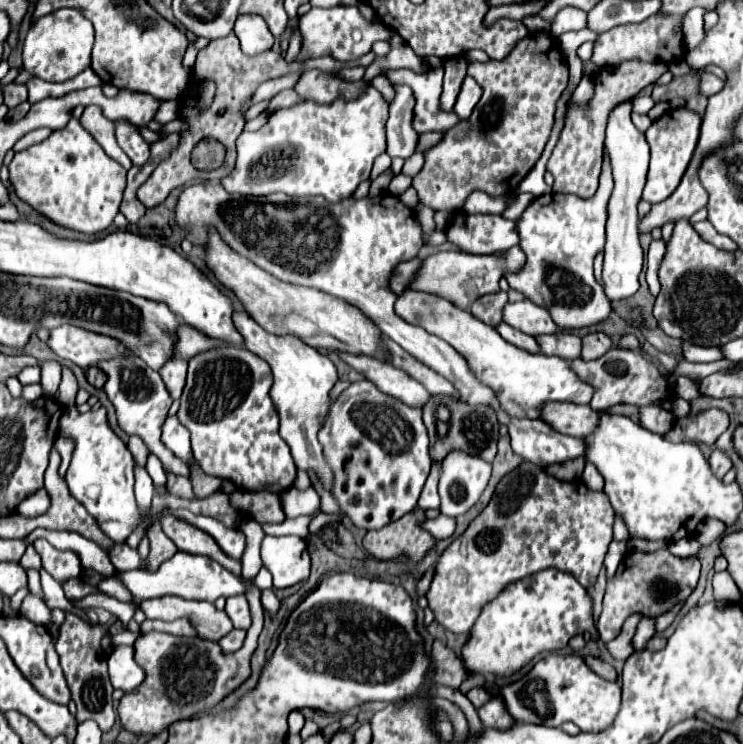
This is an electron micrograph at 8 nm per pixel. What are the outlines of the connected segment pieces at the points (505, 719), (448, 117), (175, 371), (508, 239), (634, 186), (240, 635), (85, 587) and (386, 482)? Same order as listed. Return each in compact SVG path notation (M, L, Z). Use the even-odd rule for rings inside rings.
M493 696L477 712L479 712L481 722L487 726L511 726L515 722L513 718L509 718L509 712L505 710L505 704L499 696Z
M433 68L429 74L417 74L409 69L382 72L393 84L407 84L416 99L413 130L417 134L429 130L449 130L459 122L455 112L443 112L439 108L443 68Z
M173 358L169 360L161 370L159 370L169 394L173 400L179 400L181 390L185 386L185 374L187 374L187 360L181 358Z
M457 212L451 218L447 228L449 242L457 244L461 250L471 254L493 254L493 250L507 250L517 244L517 230L513 230L513 220L505 220L501 216L471 216L465 212Z
M623 102L609 114L607 140L605 148L611 156L615 188L609 200L609 222L607 222L607 244L605 244L605 262L603 262L603 282L605 294L609 300L623 300L637 292L639 272L643 264L643 248L639 244L639 216L637 204L645 186L645 174L649 164L649 144L645 134L640 132L631 120L632 104Z
M233 630L225 638L219 640L219 646L221 646L223 654L231 654L243 646L243 640L245 640L245 630Z
M79 578L73 580L73 582L63 582L63 590L65 590L67 600L81 600L81 598L85 598L91 592L97 592L95 586L87 584L87 582L79 580Z
M369 380L353 382L335 400L333 410L329 412L329 418L321 428L319 442L325 450L325 458L329 458L329 466L333 466L335 472L333 498L339 502L341 510L353 520L355 526L365 530L383 528L389 522L399 520L417 506L419 494L431 470L429 440L427 440L427 428L421 418L421 410L413 410L411 406L405 406L397 398L381 394L377 386L373 386L373 382Z

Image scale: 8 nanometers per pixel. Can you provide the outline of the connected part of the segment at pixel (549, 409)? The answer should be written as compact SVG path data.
M549 402L545 406L545 422L551 422L553 430L573 436L573 438L589 438L593 430L597 430L601 412L593 412L591 406L579 406L571 402Z

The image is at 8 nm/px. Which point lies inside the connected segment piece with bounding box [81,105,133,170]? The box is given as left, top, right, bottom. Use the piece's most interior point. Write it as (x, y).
(102, 129)

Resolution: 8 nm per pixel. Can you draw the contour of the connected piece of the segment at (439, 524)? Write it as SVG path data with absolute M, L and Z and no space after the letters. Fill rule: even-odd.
M441 514L441 516L435 518L435 520L427 520L427 522L425 522L425 528L427 528L429 532L433 532L437 540L445 540L445 538L451 538L451 536L455 534L457 522L455 522L455 518L447 518L447 516Z

